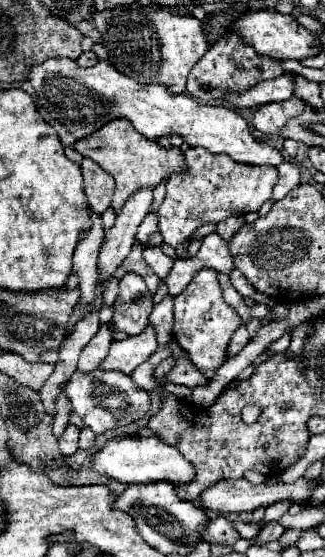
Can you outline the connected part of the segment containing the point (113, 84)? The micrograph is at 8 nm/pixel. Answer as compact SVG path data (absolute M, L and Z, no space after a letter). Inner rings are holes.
M51 58L29 72L31 86L39 92L43 110L67 126L75 138L85 138L111 120L125 118L133 128L149 140L179 134L191 148L205 148L211 154L227 154L239 164L249 166L279 166L283 156L269 144L255 142L247 122L225 106L199 104L187 94L173 94L161 84L139 84L133 78L117 72L107 60L97 62L93 68L81 68L75 60Z

